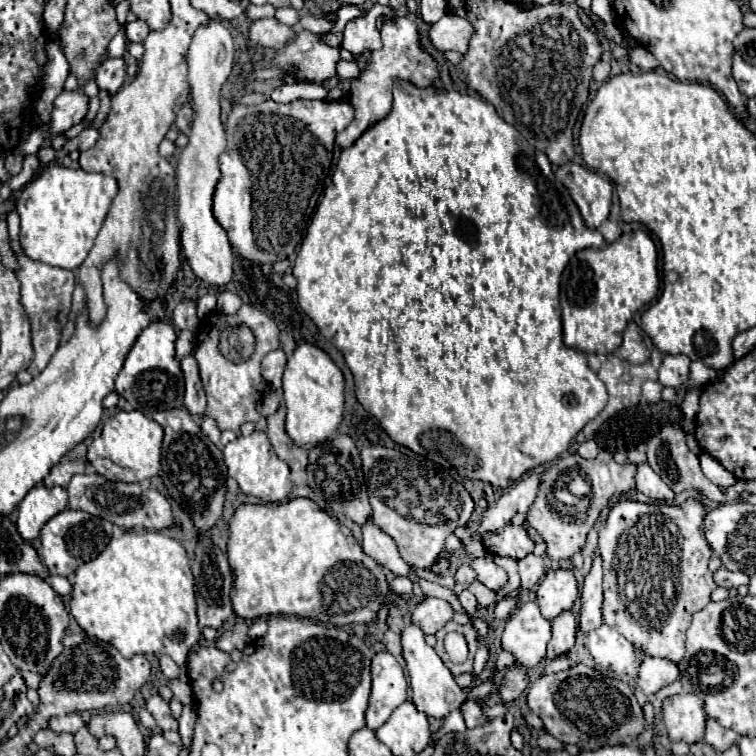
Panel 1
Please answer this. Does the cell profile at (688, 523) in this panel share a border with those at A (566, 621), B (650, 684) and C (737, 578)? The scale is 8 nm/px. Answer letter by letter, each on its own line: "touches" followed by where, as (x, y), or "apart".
A: apart
B: touches (662, 658)
C: touches (714, 579)

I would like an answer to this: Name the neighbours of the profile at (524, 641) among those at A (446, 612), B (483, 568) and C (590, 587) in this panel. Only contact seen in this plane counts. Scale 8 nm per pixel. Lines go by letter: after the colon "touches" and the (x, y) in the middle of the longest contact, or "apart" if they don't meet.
A: apart
B: apart
C: apart

